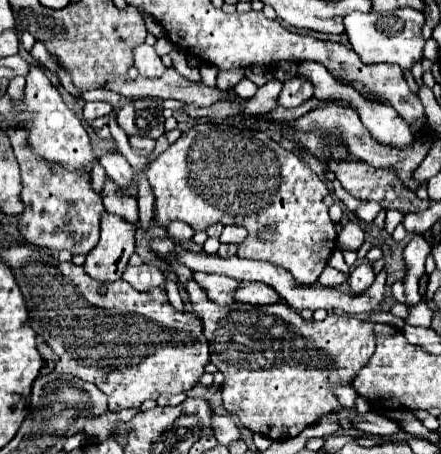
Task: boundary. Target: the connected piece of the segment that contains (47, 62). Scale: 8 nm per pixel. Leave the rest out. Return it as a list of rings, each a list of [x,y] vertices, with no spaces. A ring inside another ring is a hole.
[[[35,41],[35,45],[31,47],[31,55],[39,61],[39,63],[43,63],[49,71],[53,71],[55,75],[57,75],[57,65],[51,61],[51,53],[47,51],[47,47],[45,45],[41,45],[41,41]]]

